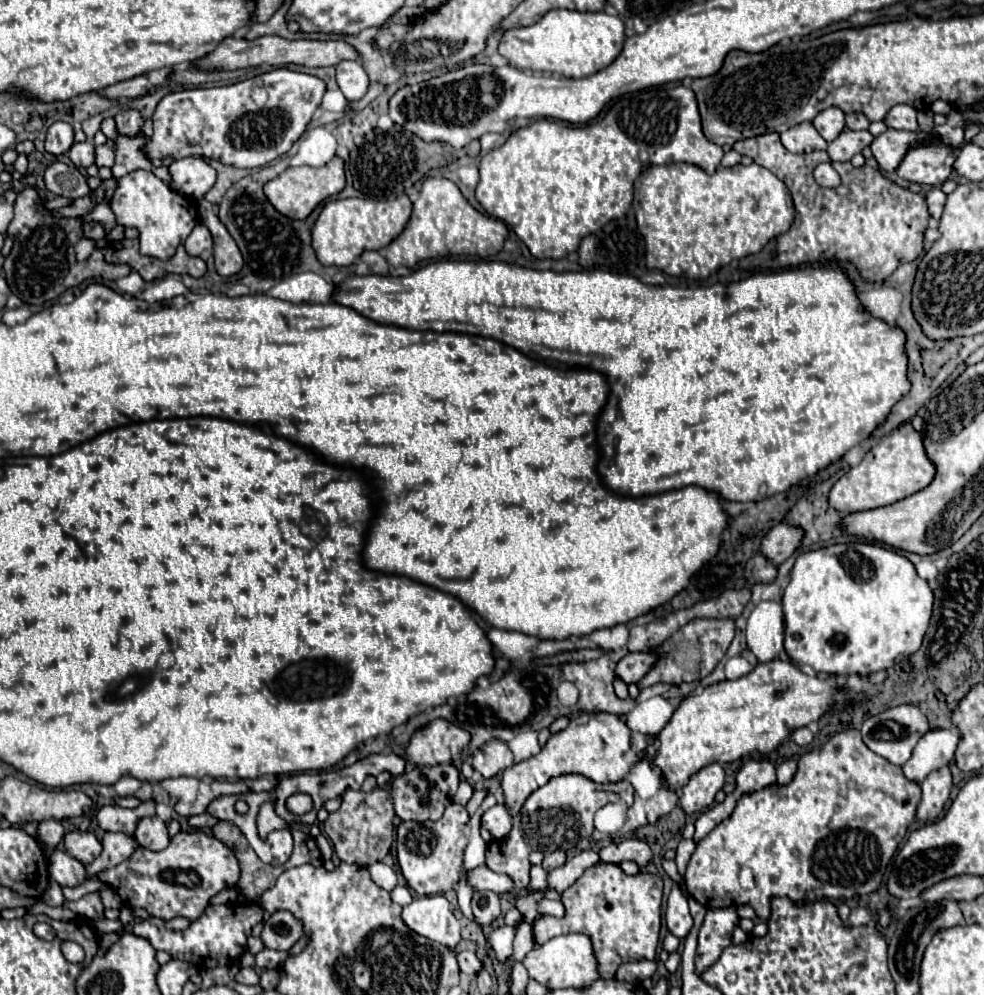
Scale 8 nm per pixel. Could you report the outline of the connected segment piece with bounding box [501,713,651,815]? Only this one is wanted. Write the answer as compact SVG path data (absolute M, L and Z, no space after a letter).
M581 713L579 717L571 719L567 729L551 735L545 747L535 757L529 757L505 771L501 781L505 791L505 805L511 815L517 815L521 805L533 791L545 785L549 779L567 773L583 775L595 783L623 781L635 763L649 759L647 755L649 743L651 743L649 735L631 731L629 725L619 715Z

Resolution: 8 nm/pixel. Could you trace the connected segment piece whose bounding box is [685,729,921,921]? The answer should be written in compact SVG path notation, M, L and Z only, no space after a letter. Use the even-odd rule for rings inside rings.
M847 729L843 733L833 735L821 749L811 751L807 755L803 755L799 759L799 767L797 773L793 777L793 781L789 785L771 785L765 787L761 791L755 793L745 793L739 801L735 811L731 813L729 819L725 819L721 825L717 825L705 839L699 841L689 865L687 865L687 873L685 873L685 885L689 889L689 893L707 909L717 909L717 907L735 907L735 905L751 905L757 913L759 919L767 921L771 915L771 899L773 897L789 897L791 901L817 901L817 899L829 899L829 901L843 901L843 899L851 899L855 895L869 895L873 893L881 879L883 873L891 861L891 857L895 855L895 851L899 849L899 843L905 839L909 825L915 819L917 813L917 805L921 801L921 785L915 781L909 781L901 767L889 763L887 759L875 755L861 739L857 729ZM741 867L751 867L753 875L755 875L755 883L740 883L739 885L739 871Z

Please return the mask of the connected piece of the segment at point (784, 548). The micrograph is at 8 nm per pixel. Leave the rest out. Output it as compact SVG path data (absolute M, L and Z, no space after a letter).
M777 523L763 539L761 553L769 557L775 565L781 565L787 557L793 555L797 547L801 547L801 541L805 537L805 531L799 531L799 527L791 527L789 523Z

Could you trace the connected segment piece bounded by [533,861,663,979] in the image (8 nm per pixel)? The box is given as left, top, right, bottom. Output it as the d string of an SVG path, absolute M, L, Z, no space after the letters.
M601 861L589 867L583 877L579 877L567 891L563 891L565 915L561 919L551 915L539 915L535 919L535 943L543 945L549 939L565 933L585 933L593 941L601 977L613 979L621 961L649 959L657 955L661 929L661 897L663 879L659 875L651 875L647 871L627 875L619 865Z

